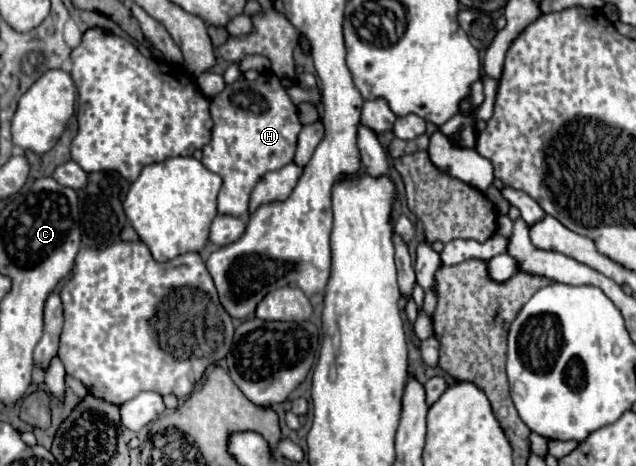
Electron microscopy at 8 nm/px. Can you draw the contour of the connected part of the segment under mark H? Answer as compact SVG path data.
M266 71L254 81L238 79L226 85L226 89L210 101L210 115L214 127L210 143L202 147L202 163L224 181L218 193L218 213L244 217L258 179L272 169L292 163L298 133L302 129L298 113L280 77Z

